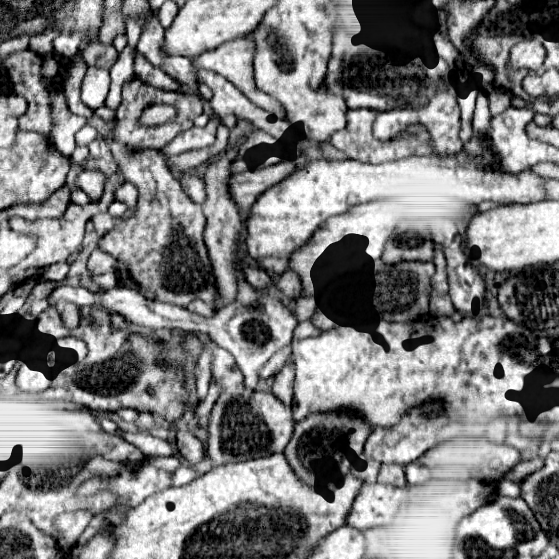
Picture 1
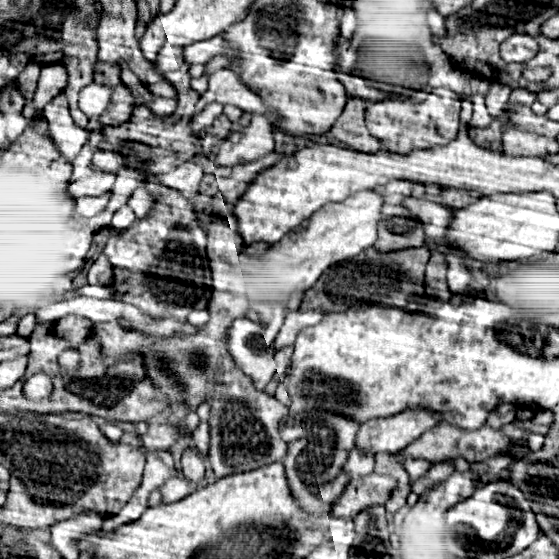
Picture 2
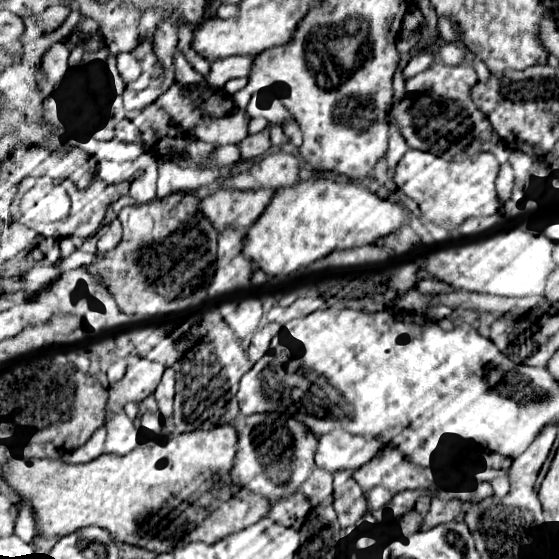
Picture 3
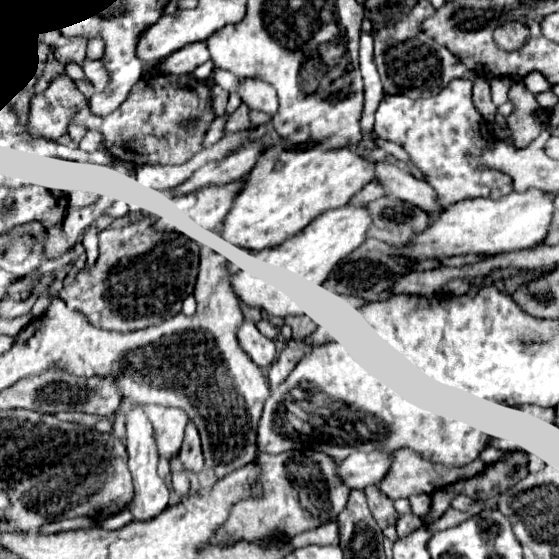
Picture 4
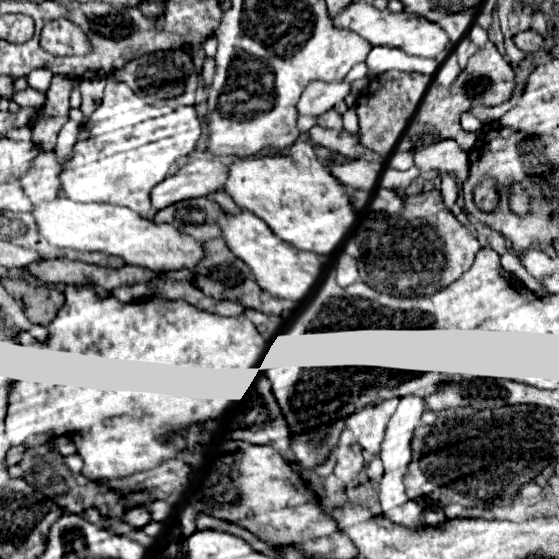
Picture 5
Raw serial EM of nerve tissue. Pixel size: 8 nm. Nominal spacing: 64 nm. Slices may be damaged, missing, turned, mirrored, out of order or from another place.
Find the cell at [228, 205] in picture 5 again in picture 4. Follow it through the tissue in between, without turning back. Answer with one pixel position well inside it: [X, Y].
[374, 191]

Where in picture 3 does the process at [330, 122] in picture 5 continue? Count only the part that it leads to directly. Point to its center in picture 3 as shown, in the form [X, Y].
[255, 147]

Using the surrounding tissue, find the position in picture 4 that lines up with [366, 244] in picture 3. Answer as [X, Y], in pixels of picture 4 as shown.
[355, 197]

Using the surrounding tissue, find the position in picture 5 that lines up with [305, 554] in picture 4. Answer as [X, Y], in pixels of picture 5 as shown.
[228, 542]

